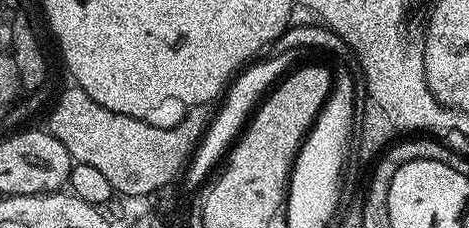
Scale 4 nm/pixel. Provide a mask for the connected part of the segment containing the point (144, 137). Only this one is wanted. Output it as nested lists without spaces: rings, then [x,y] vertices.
[[[71,91],[63,92],[56,101],[45,123],[46,130],[57,137],[61,145],[65,145],[75,163],[95,166],[108,179],[112,192],[118,194],[120,191],[123,195],[147,197],[151,187],[157,187],[164,180],[176,176],[177,169],[187,160],[192,144],[200,139],[199,134],[208,122],[205,103],[189,109],[187,116],[177,125],[158,127],[113,113],[97,105],[97,101],[87,94]]]

